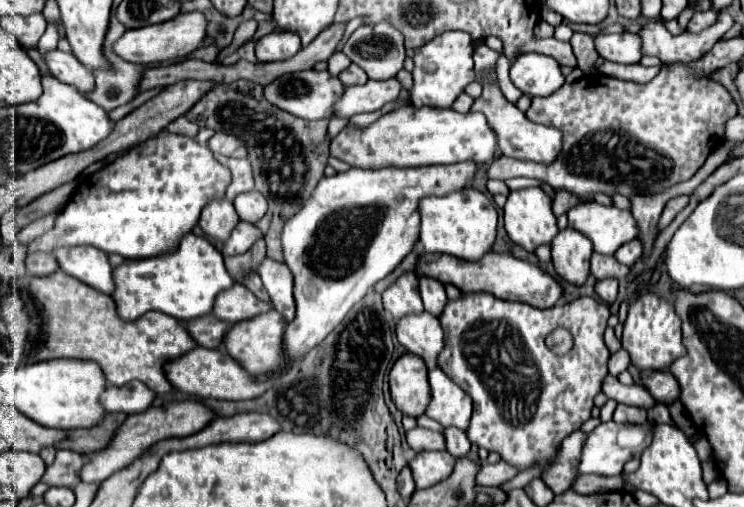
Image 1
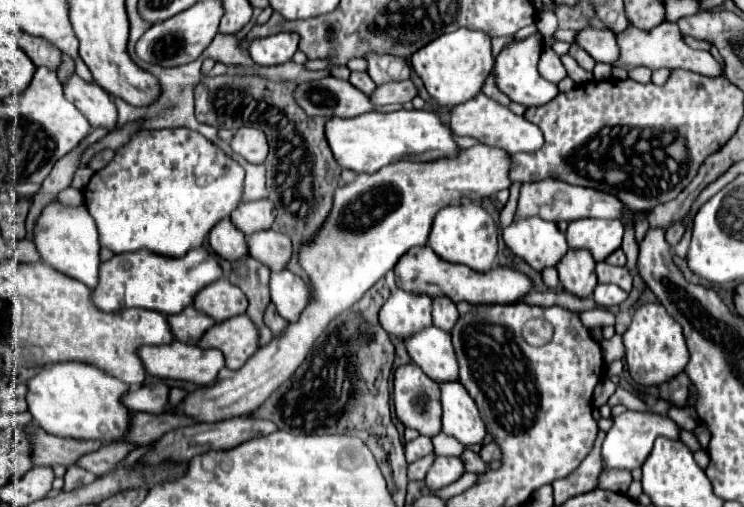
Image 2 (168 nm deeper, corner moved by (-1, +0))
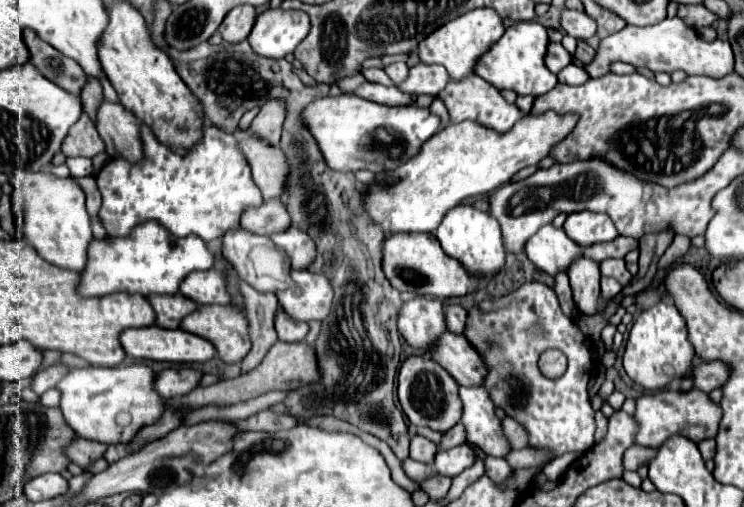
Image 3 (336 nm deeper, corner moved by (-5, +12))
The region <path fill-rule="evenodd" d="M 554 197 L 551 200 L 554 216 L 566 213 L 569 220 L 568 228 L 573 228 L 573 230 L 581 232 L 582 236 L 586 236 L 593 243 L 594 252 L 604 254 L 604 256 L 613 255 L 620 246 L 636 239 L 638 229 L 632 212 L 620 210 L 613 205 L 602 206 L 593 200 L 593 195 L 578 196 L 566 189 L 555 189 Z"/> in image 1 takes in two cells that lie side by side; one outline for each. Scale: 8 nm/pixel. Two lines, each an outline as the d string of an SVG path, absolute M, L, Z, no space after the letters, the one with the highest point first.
M555 189L554 197L555 198L553 198L551 202L552 211L555 217L569 212L569 210L575 208L575 206L594 201L593 195L578 196L578 194L566 189Z
M589 201L566 212L569 224L593 243L594 252L609 256L623 244L636 239L638 229L632 212Z

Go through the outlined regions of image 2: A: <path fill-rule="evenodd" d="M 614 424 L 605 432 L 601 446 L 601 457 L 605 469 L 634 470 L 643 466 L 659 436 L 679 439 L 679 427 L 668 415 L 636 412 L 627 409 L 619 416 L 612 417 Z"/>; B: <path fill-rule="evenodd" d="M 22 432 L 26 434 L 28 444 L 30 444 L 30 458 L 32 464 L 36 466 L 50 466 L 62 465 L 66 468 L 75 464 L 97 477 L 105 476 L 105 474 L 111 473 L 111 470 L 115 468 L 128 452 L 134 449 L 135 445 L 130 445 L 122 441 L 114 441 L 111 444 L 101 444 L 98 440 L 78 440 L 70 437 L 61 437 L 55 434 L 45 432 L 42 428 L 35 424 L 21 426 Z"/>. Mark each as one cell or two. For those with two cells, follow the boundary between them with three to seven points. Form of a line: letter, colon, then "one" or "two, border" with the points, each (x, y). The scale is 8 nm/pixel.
A: one
B: two, border (102, 444), (94, 451), (84, 453), (75, 463)

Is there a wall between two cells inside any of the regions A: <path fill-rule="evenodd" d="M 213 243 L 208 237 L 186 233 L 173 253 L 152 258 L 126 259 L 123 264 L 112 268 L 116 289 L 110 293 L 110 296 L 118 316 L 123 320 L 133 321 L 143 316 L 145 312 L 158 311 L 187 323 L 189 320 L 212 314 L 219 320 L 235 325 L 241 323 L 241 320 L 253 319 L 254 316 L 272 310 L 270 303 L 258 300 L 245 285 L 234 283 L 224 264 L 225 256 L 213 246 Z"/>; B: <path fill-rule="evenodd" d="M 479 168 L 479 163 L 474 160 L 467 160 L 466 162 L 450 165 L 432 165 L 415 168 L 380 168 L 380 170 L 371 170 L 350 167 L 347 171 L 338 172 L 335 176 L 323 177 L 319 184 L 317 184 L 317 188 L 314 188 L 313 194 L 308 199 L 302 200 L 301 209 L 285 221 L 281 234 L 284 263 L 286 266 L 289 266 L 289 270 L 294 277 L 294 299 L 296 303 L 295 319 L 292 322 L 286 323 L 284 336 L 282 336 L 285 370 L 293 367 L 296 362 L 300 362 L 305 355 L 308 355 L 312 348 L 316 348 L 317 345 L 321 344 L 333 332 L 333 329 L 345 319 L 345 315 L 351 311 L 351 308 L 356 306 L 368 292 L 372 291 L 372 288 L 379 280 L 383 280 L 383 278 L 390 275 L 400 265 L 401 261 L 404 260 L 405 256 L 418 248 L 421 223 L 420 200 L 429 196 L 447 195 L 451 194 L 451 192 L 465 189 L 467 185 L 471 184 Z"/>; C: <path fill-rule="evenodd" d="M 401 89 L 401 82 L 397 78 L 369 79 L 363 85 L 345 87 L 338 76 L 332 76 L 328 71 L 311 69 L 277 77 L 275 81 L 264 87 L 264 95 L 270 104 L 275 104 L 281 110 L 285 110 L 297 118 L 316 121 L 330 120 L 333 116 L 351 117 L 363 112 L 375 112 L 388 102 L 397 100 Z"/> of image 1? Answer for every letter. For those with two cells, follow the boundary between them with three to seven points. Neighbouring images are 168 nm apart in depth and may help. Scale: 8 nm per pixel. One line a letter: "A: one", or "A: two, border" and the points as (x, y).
A: two, border (233, 282), (230, 287), (222, 290), (215, 297), (211, 313)
B: one
C: two, border (346, 87), (342, 96), (333, 105), (334, 115)

